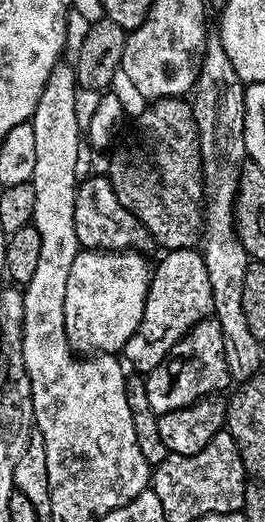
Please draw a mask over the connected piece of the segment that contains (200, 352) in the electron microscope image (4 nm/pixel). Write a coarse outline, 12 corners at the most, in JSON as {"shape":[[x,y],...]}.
{"shape":[[211,315],[145,374],[159,415],[221,394],[232,378]]}

